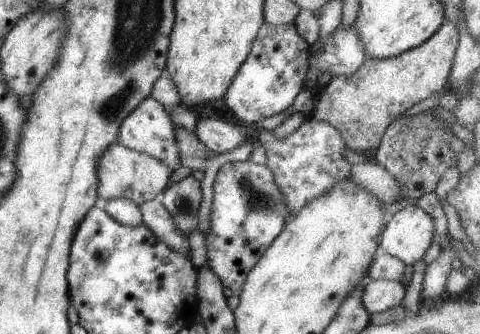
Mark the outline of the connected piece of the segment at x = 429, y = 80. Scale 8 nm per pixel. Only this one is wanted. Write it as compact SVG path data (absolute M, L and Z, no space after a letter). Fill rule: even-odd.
M447 19L426 40L416 47L407 49L391 58L369 58L365 56L362 65L350 75L333 75L324 89L314 100L312 97L311 109L303 113L304 119L314 118L321 122L329 123L341 135L341 139L347 149L357 153L376 149L380 143L386 127L400 116L406 109L418 103L420 99L428 97L431 93L442 92L446 88L447 77L453 62L455 49L458 43L458 28Z

